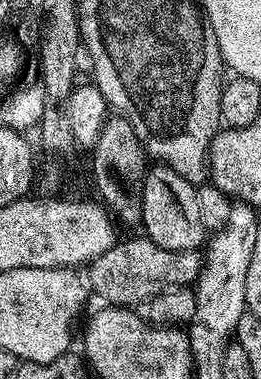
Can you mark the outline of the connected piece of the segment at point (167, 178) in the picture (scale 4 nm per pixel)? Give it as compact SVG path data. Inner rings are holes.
M164 166L153 167L146 171L145 179L141 181L141 222L144 235L172 252L200 249L206 243L207 233L199 218L198 189L187 182L187 178L175 174L175 170Z

